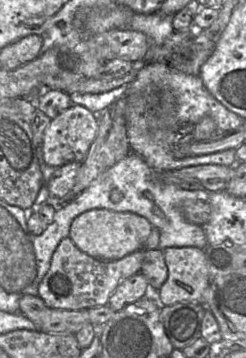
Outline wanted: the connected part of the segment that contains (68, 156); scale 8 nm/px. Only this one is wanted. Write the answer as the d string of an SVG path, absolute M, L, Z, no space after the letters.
M72 104L51 120L42 141L46 164L61 167L69 162L82 163L98 131L98 114Z

